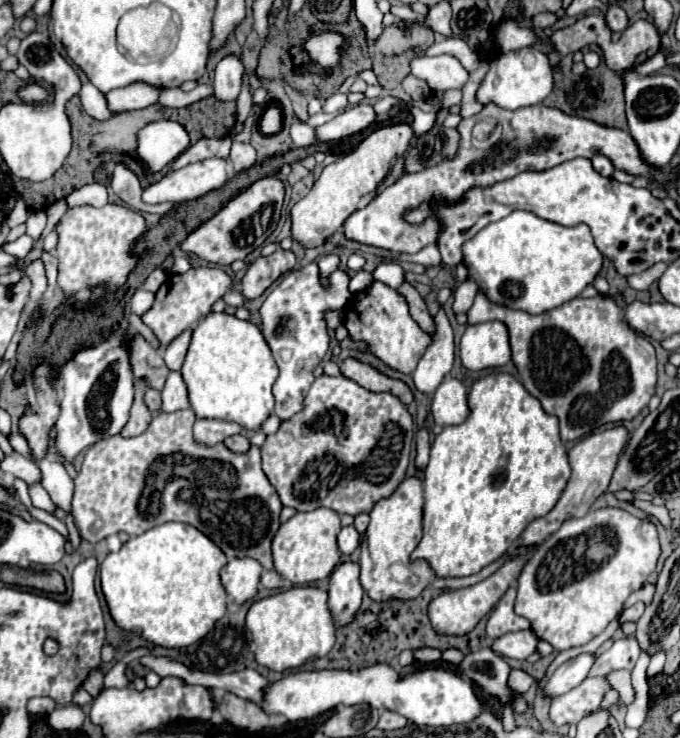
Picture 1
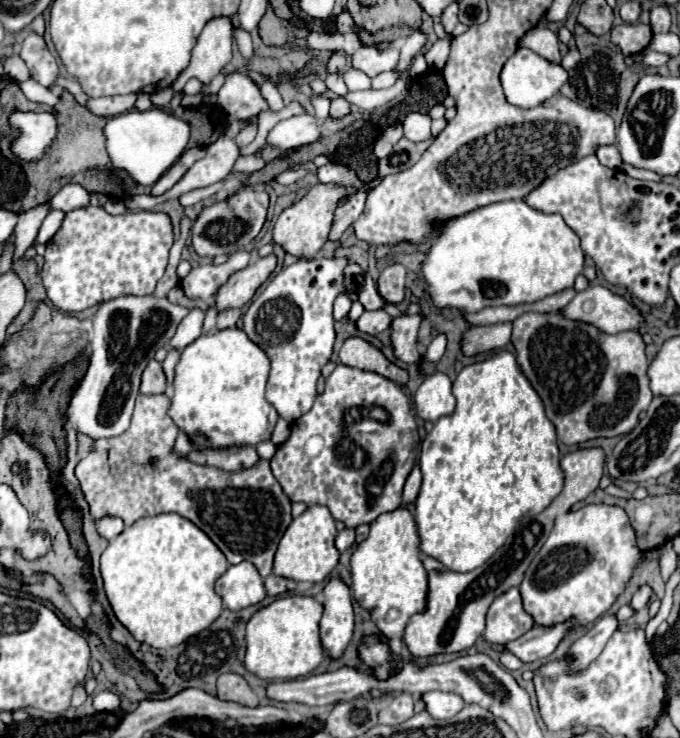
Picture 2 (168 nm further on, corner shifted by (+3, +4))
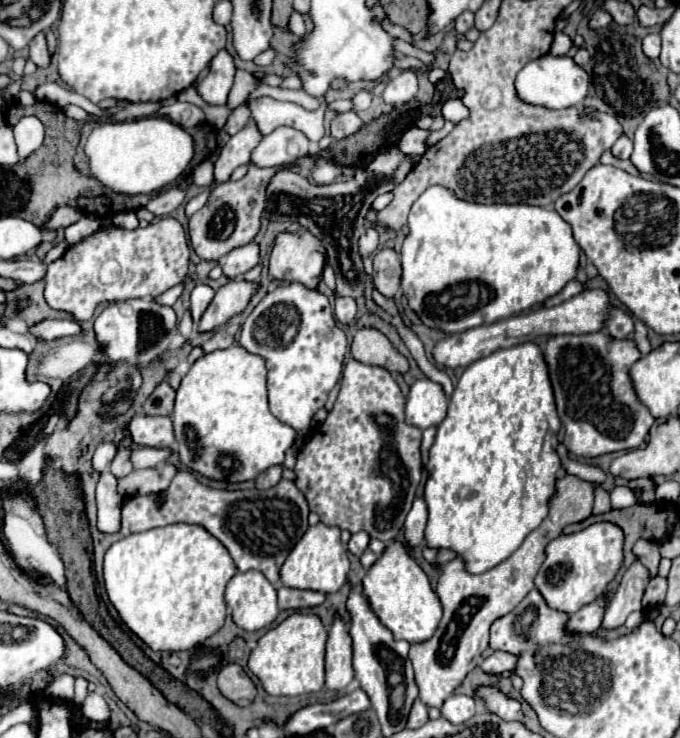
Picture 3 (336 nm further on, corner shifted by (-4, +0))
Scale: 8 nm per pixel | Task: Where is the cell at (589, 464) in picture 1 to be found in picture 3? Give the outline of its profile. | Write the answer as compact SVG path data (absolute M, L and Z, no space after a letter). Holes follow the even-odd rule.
M565 473L557 481L557 493L549 503L549 515L535 531L525 537L523 545L511 557L507 557L507 561L501 561L495 569L483 575L469 575L463 569L459 557L443 565L437 583L437 595L443 605L443 619L431 639L419 645L411 645L409 649L409 657L415 669L415 681L419 685L419 699L427 707L441 707L443 701L453 693L453 689L465 679L465 675L479 665L479 661L483 659L481 653L489 647L491 623L497 617L513 611L515 605L533 589L533 581L543 565L545 547L551 539L561 535L565 525L583 521L591 515L593 495L595 483Z

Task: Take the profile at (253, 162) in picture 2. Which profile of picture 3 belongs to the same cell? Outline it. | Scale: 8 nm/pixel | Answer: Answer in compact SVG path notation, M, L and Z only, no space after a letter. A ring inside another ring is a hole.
M395 147L387 153L379 153L379 157L371 161L371 165L357 169L357 175L353 179L341 183L315 185L297 173L277 171L267 187L267 209L271 213L271 221L295 221L315 233L323 241L323 247L327 249L327 259L335 269L337 295L359 297L363 295L363 289L359 283L355 285L353 281L367 281L367 273L357 253L357 241L365 231L365 213L377 195L387 193L395 185L399 185L411 169L413 157Z

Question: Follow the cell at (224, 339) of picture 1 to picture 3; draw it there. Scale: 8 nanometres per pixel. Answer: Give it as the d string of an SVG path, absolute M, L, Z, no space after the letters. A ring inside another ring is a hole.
M239 343L227 349L217 349L215 353L205 353L199 357L189 373L181 379L175 399L175 411L171 415L175 427L175 451L191 471L197 471L211 479L221 481L251 481L255 475L271 465L281 465L285 451L295 439L295 429L283 425L267 405L267 367L263 357L247 353Z

